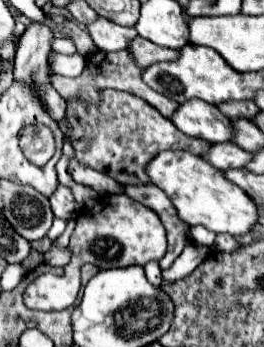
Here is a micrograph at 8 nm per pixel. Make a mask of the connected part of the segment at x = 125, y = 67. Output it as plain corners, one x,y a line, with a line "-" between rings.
116,51
116,53
104,53
100,63
98,63
98,53
92,53
86,57
86,69
84,69
84,75
76,77
76,79
62,79
62,77
56,77
54,81
54,89
66,99
82,99
84,103
96,103
96,97
100,91
104,89
118,89
118,91
126,91
126,93
132,93
144,101
148,101
152,107
156,107
164,117
170,117
176,109
178,109
178,103
174,103
172,99
156,93
154,89
146,87
146,83
142,81
142,69
134,63
134,57
130,55
130,51

